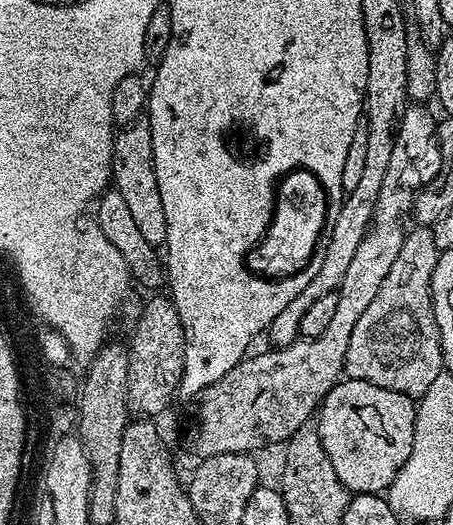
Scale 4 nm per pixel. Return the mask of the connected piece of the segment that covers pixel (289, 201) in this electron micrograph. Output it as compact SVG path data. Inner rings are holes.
M296 168L287 172L276 186L276 204L272 210L271 224L267 227L266 233L259 239L259 242L245 256L248 271L262 278L280 279L304 270L315 245L317 247L320 242L319 235L321 229L323 228L324 230L326 228L328 217L327 193L316 175L303 168Z

